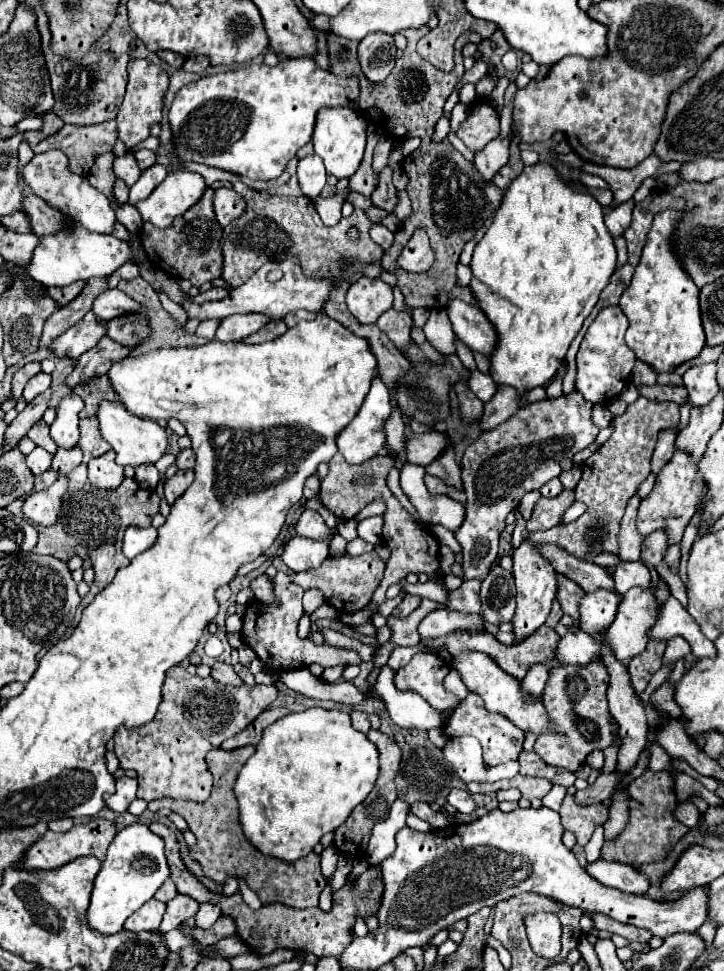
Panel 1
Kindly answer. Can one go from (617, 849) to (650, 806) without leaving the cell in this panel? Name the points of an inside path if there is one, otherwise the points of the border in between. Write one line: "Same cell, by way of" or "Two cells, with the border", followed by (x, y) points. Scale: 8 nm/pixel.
Same cell, by way of (646, 821)

